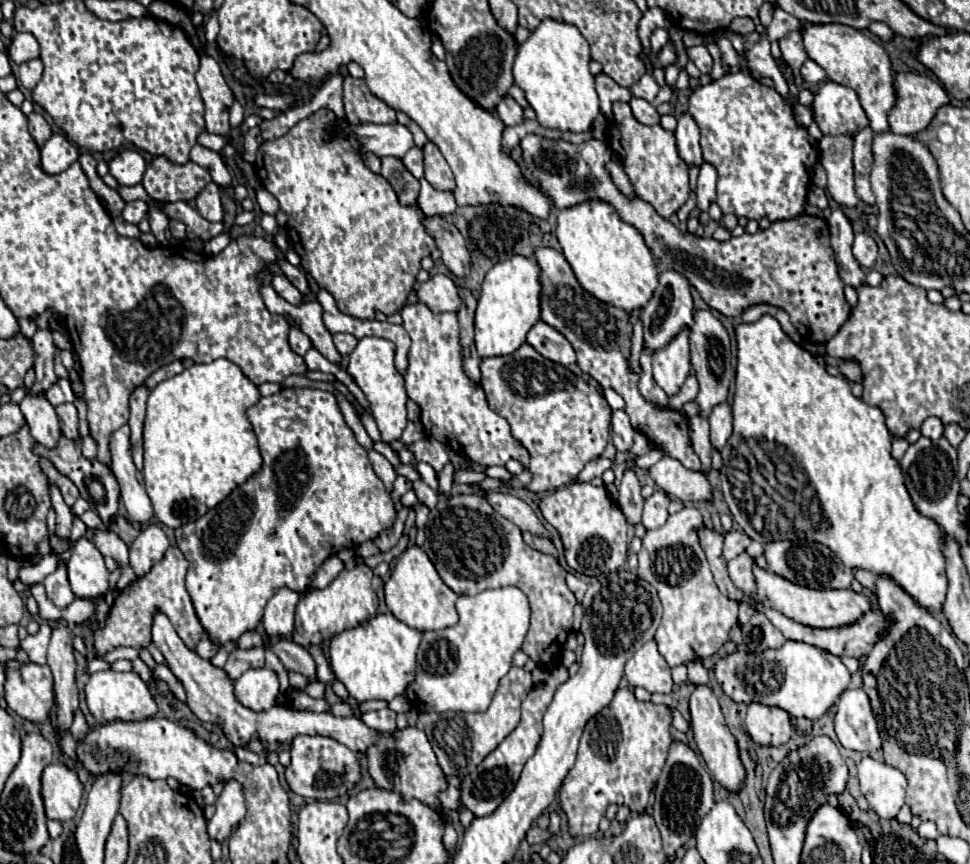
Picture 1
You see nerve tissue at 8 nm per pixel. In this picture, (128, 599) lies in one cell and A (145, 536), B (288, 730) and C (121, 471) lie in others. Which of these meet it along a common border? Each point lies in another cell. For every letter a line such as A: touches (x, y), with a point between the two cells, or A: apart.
A: touches (155, 562)
B: touches (172, 626)
C: apart

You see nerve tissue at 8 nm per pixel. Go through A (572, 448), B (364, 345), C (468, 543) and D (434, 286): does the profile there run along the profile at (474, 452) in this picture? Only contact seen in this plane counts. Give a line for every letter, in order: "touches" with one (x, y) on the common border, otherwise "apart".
A: touches (507, 421)
B: touches (404, 386)
C: apart
D: touches (432, 310)

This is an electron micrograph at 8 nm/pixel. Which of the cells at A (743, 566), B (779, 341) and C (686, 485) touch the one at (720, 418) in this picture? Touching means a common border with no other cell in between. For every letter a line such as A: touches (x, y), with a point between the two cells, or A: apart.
A: apart
B: touches (731, 422)
C: apart

